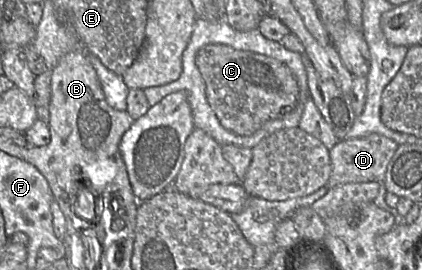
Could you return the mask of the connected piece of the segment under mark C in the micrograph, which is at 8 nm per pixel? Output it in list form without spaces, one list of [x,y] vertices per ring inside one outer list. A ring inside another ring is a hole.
[[[222,44],[201,48],[195,63],[205,83],[207,101],[220,124],[228,131],[250,136],[266,122],[291,112],[300,99],[296,77],[283,62],[258,53]]]

